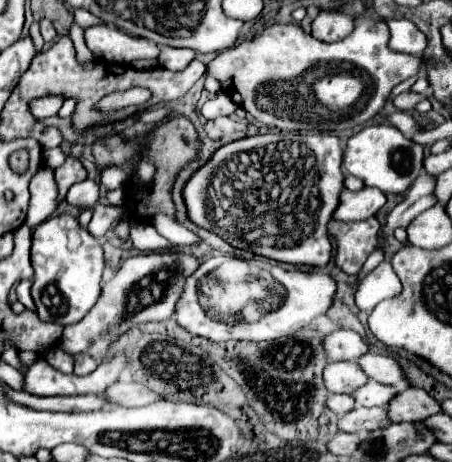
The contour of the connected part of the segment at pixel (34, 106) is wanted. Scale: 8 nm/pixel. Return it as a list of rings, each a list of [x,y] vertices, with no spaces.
[[[45,96],[41,100],[33,100],[31,102],[31,112],[37,120],[43,120],[43,118],[49,118],[49,116],[55,116],[59,112],[63,104],[63,98],[61,96]]]

